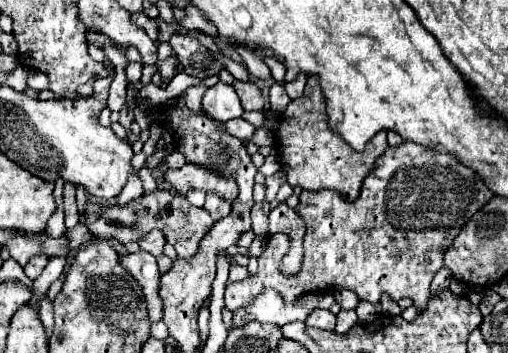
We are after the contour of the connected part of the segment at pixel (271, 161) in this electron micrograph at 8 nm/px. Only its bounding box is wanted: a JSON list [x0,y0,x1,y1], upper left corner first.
[258,156,281,177]

